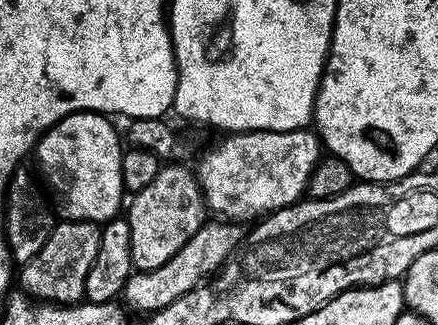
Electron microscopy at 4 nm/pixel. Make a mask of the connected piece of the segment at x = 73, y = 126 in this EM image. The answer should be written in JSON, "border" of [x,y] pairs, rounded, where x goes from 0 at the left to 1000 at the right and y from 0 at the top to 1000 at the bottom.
{"border":[[[164,348],[119,385],[82,443],[78,486],[107,563],[137,600],[144,625],[128,643],[139,677],[237,692],[263,677],[281,646],[288,612],[276,520],[283,446],[249,372],[240,351]]]}

